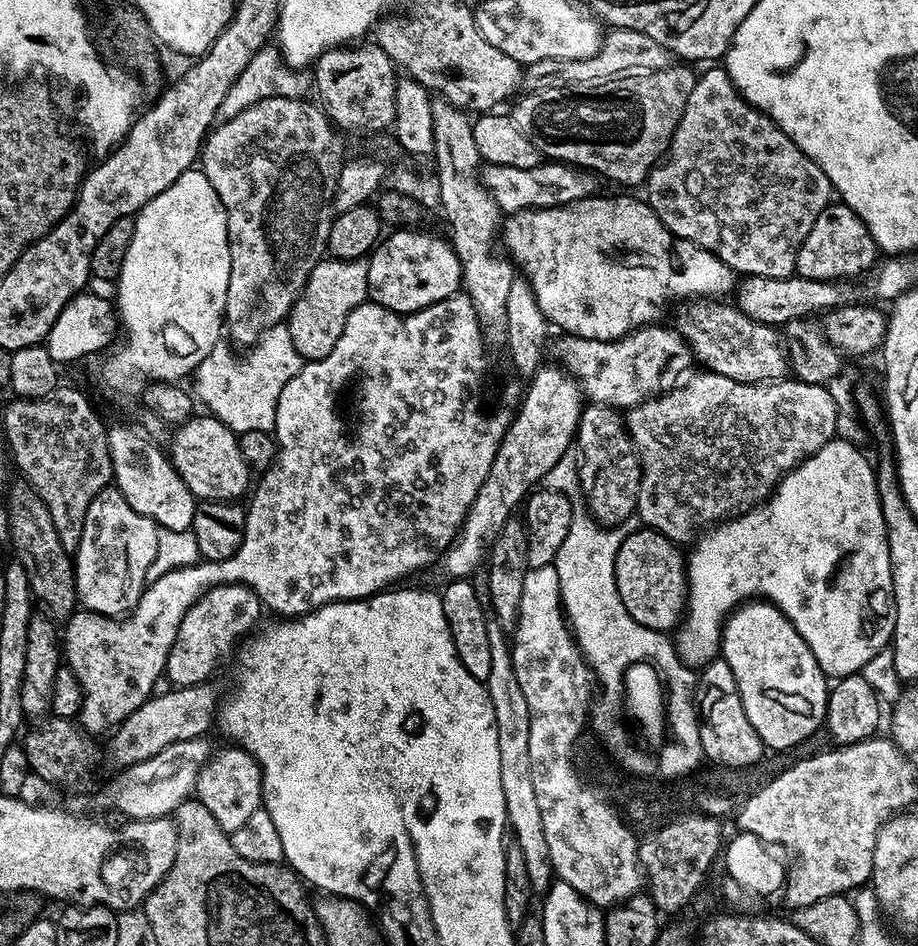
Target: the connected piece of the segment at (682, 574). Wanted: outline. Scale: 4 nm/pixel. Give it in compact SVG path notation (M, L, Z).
M643 526L637 529L637 532L629 531L625 535L614 562L618 598L622 598L622 606L626 606L634 622L668 634L681 623L688 603L686 556L673 540L661 532Z

